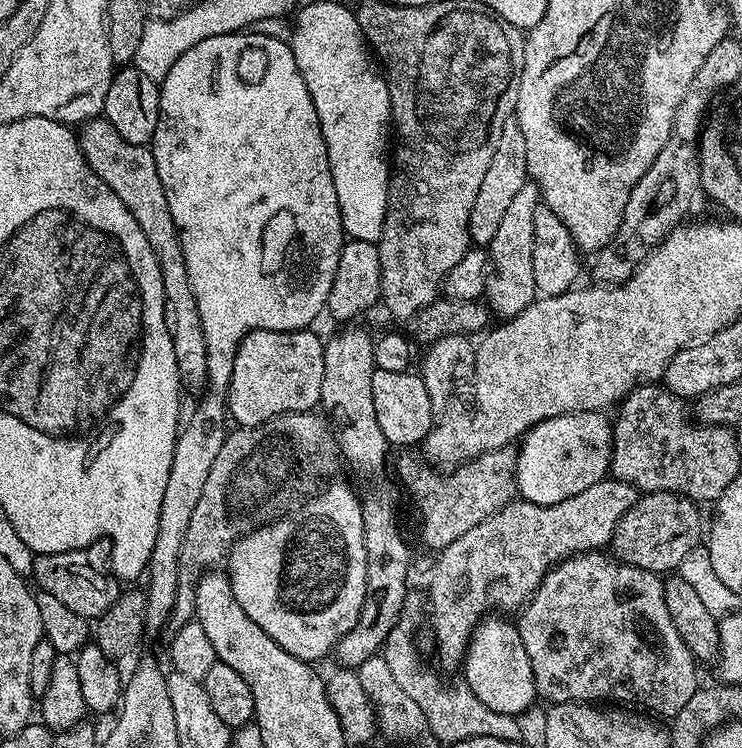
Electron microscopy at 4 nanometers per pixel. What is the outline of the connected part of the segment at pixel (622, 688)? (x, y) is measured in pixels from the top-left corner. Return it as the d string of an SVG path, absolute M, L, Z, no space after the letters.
M600 550L591 552L578 552L574 556L568 556L561 560L554 568L549 568L548 573L542 578L542 582L532 591L526 603L523 605L518 627L522 646L526 646L526 654L530 658L530 666L534 670L534 682L536 683L536 695L541 701L548 700L553 704L578 704L581 702L608 702L604 700L621 700L621 705L636 706L641 704L649 713L657 712L660 716L671 718L690 702L690 697L696 693L698 681L696 681L696 668L698 661L692 657L686 642L682 642L682 634L674 630L674 622L670 618L670 610L666 610L666 598L661 577L655 572L647 572L641 568L635 568L629 564L621 564L619 560Z

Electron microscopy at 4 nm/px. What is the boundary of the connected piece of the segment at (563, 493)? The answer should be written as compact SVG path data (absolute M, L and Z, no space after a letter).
M603 411L551 416L525 432L516 453L516 491L535 504L557 504L605 479L612 462L612 425Z

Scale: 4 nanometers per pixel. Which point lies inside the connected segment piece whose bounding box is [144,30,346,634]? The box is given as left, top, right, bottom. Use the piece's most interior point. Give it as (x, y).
(239, 148)

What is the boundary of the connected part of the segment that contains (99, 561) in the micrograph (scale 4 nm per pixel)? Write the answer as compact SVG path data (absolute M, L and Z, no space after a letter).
M95 540L84 548L75 548L54 554L40 554L33 559L31 579L41 592L51 594L74 614L85 618L98 618L110 610L110 606L122 591L121 581L112 571L112 541Z

